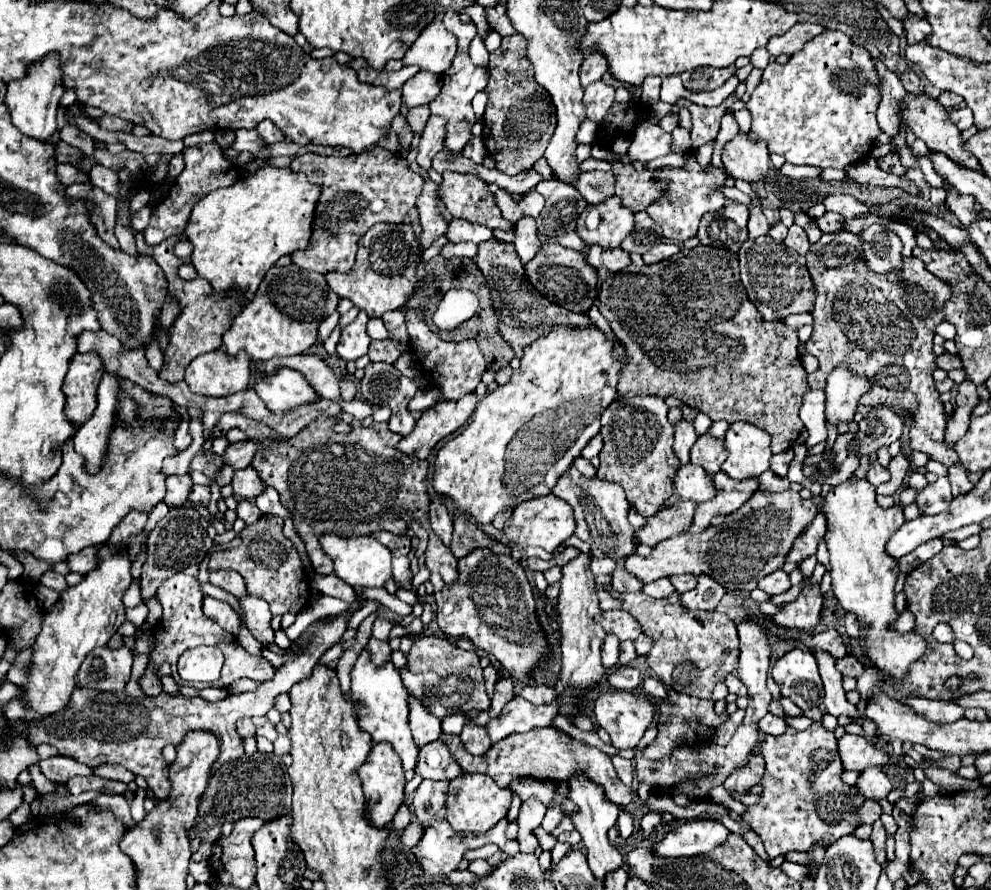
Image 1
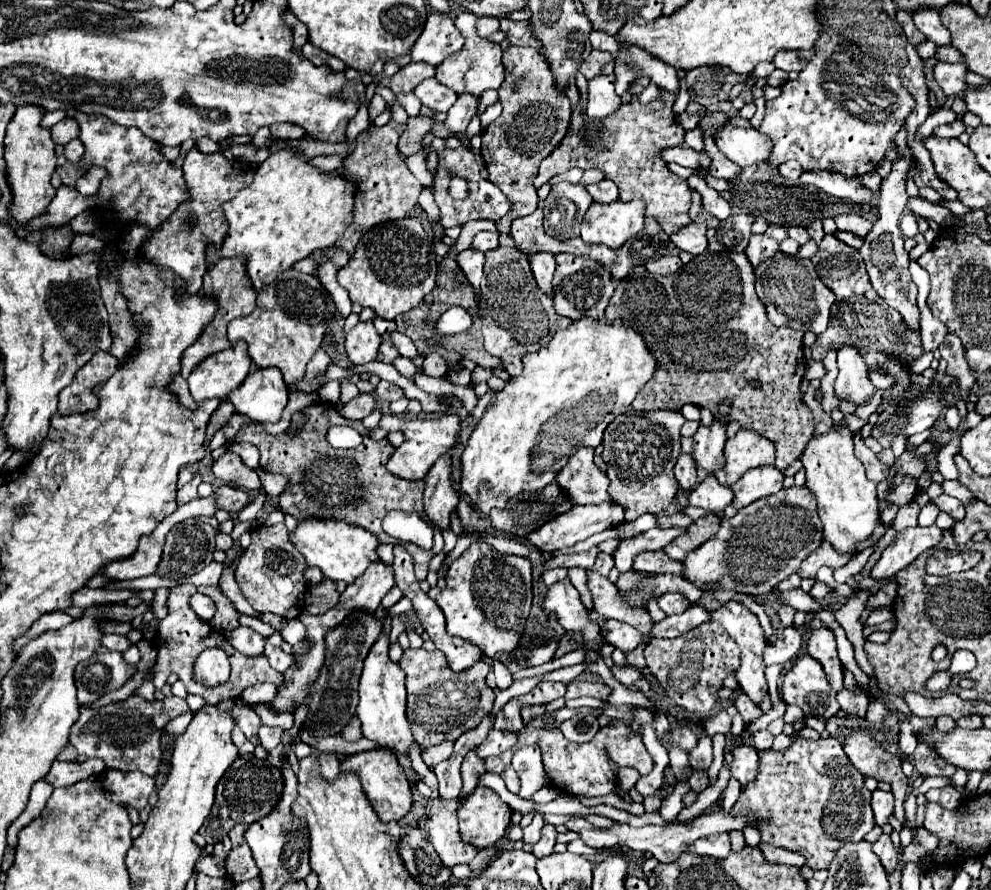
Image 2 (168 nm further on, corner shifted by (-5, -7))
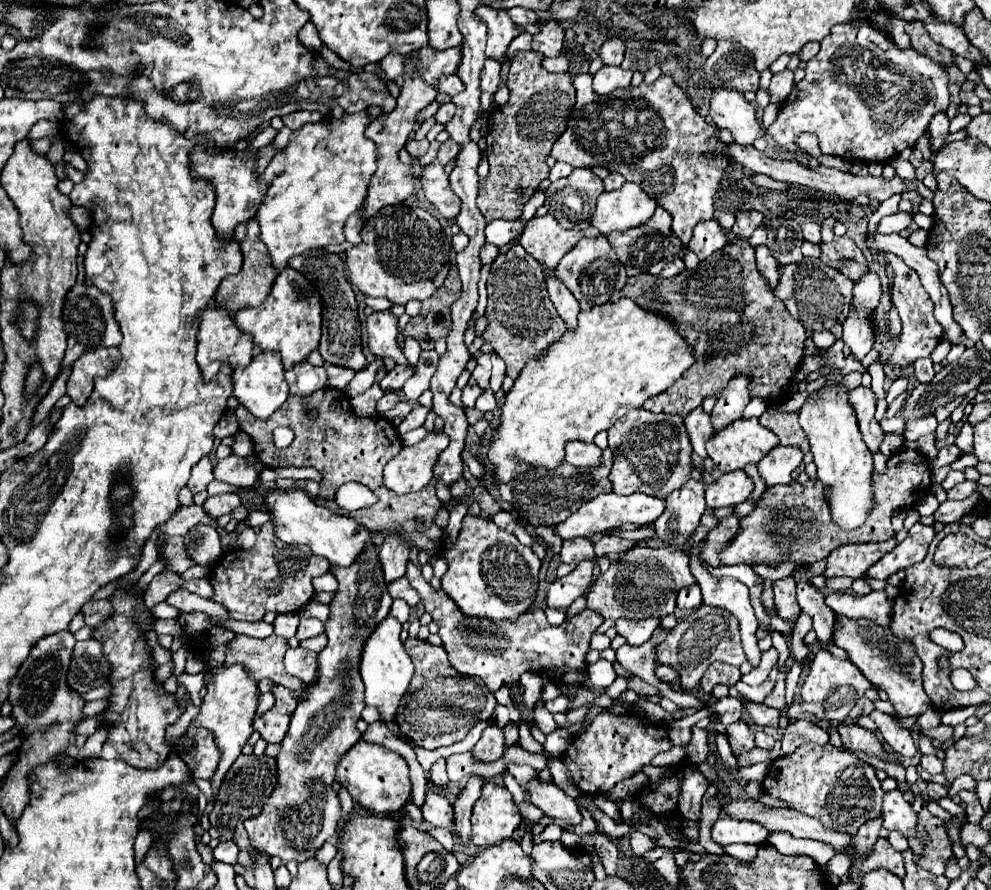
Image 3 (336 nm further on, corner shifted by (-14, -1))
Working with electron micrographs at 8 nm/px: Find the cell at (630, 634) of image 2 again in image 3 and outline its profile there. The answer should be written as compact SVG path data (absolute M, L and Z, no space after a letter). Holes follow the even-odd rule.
M618 619L616 629L618 629L618 635L622 635L628 641L628 645L642 645L652 637L658 623L660 619L642 619L642 621Z

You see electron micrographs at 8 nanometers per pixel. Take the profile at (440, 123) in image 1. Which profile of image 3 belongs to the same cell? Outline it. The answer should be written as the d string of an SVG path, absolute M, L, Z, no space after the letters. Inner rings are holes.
M486 59L486 65L482 69L482 89L496 93L498 83L500 83L500 61L498 59Z

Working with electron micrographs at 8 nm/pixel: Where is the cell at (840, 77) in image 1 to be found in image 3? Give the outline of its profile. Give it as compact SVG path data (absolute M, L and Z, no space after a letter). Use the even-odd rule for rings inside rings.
M848 21L832 27L832 33L822 39L820 53L808 61L806 77L794 85L778 119L768 129L768 135L772 135L782 151L790 151L802 159L808 159L810 155L796 145L796 137L808 131L818 137L820 149L826 155L848 161L886 163L906 147L914 147L928 129L932 117L944 113L948 105L948 73L942 67L936 67L932 59L920 55L912 47L896 47L894 39L884 31L878 31L870 21Z

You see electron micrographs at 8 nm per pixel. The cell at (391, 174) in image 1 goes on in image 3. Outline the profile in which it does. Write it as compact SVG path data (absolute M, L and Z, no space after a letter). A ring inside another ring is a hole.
M404 75L404 85L400 87L402 93L398 97L398 105L392 113L380 117L380 119L374 119L368 127L366 127L366 135L376 143L378 147L378 171L374 173L372 181L370 181L370 187L368 187L368 197L364 201L364 215L366 219L380 211L380 207L386 207L386 205L396 205L400 201L404 201L406 197L410 197L414 193L414 173L412 173L412 167L404 165L400 159L398 159L398 151L406 145L408 141L408 133L412 131L414 127L414 121L416 121L416 115L428 107L438 91L428 85L422 77L418 75Z

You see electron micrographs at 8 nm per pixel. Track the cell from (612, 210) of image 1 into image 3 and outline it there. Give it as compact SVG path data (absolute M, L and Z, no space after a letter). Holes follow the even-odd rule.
M624 183L620 189L602 193L592 215L592 227L602 235L612 231L628 231L648 221L656 209L656 201L640 187L640 183Z

